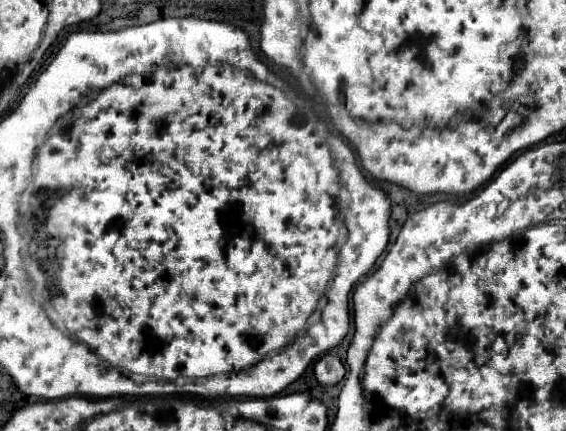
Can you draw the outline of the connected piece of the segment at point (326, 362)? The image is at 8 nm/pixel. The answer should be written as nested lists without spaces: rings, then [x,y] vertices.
[[[323,355],[315,363],[315,377],[321,385],[335,385],[343,379],[343,375],[345,375],[343,363],[333,355]]]

